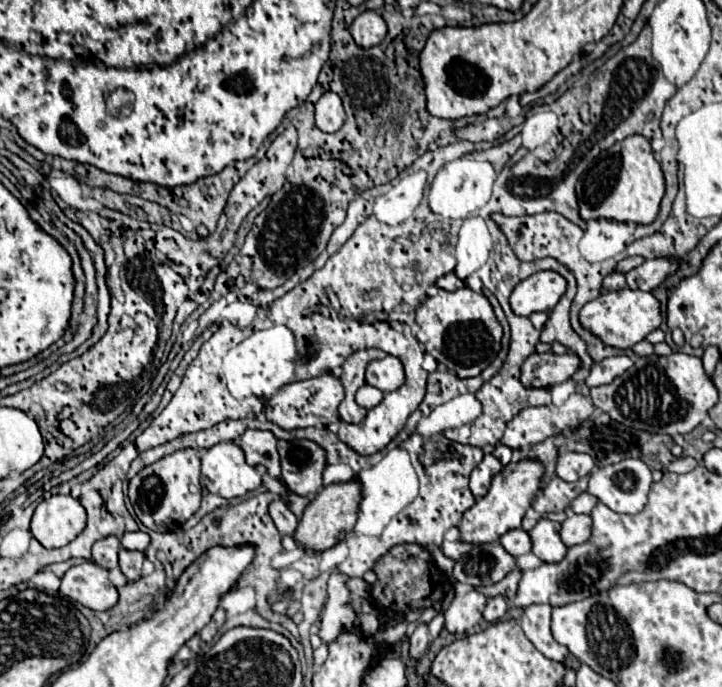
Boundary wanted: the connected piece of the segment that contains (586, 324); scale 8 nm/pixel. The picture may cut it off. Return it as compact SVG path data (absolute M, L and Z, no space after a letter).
M621 288L615 292L603 292L599 298L587 302L579 312L579 322L585 330L595 334L605 346L627 350L661 326L661 308L651 292Z

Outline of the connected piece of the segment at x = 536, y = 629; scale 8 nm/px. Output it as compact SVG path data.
M531 604L523 610L519 620L527 638L535 644L535 648L547 656L549 660L563 662L567 656L567 648L555 642L551 634L551 606L549 604Z

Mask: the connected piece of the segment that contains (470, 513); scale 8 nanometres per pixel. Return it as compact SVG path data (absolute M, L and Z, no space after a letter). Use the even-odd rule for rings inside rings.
M521 460L521 462L511 462L505 466L491 482L491 488L487 496L483 496L475 506L471 506L459 524L461 532L461 542L467 544L485 544L485 542L495 542L499 540L505 532L513 528L521 528L521 520L531 506L533 496L539 492L539 482L543 476L543 466L537 460Z

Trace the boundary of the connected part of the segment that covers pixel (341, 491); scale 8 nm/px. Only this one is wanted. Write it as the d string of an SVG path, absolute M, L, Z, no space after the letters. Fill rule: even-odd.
M349 480L345 484L331 484L325 486L315 500L305 508L303 518L299 520L299 526L293 534L293 538L305 548L305 550L315 550L323 552L333 548L347 532L353 530L355 518L357 518L357 508L361 500L361 486L357 480Z

